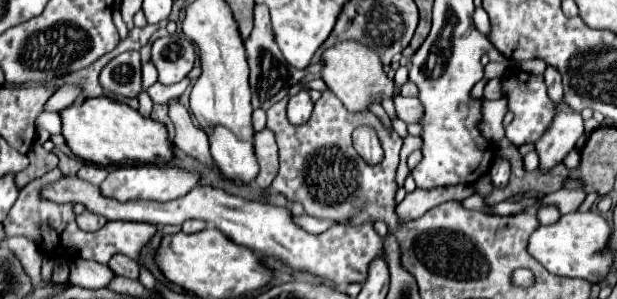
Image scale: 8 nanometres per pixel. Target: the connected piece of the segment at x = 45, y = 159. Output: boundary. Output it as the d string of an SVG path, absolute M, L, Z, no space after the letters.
M40 143L32 145L32 151L28 151L28 159L30 159L30 165L24 171L16 173L16 185L18 187L24 187L26 183L42 177L44 173L52 171L58 165L58 157L50 151L46 151Z

